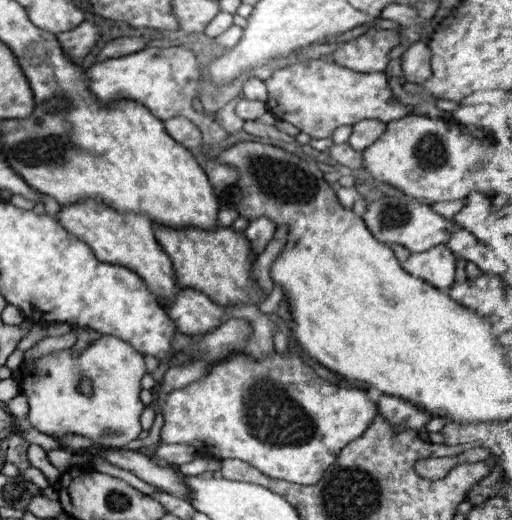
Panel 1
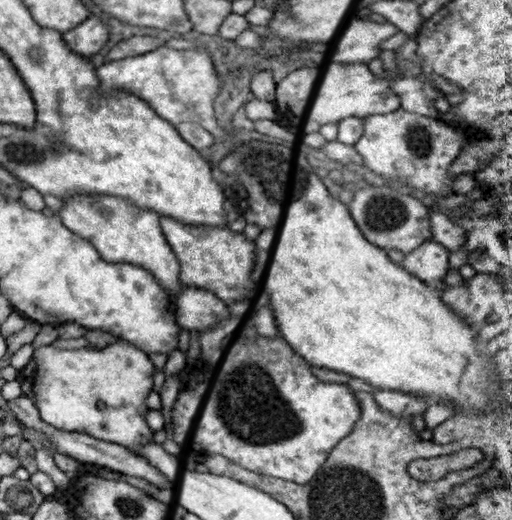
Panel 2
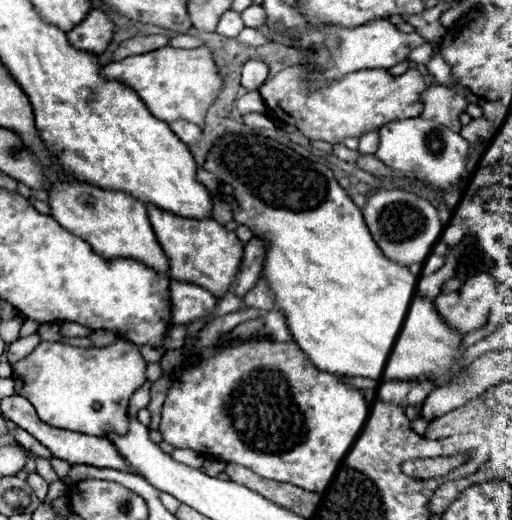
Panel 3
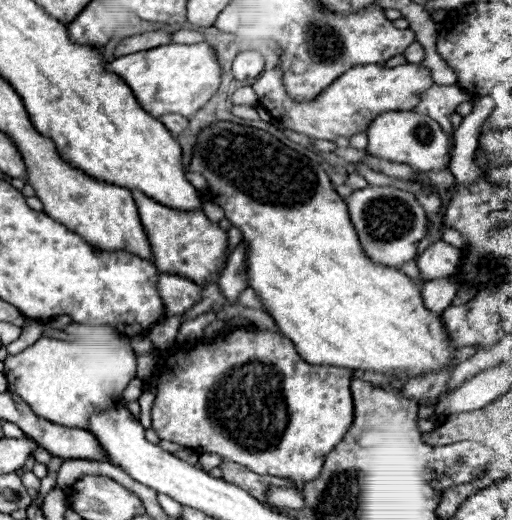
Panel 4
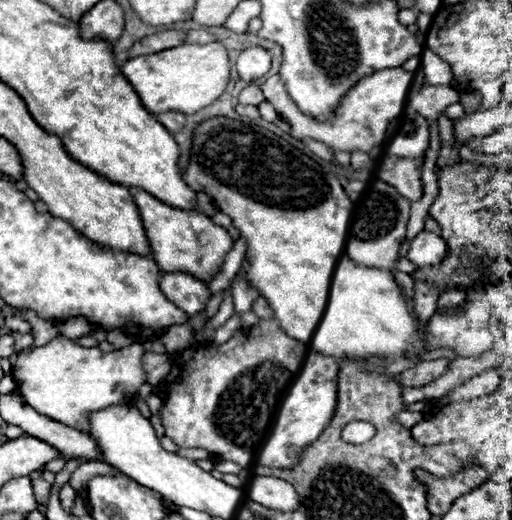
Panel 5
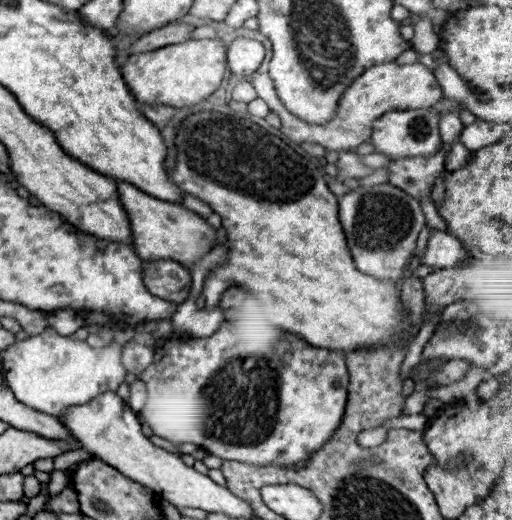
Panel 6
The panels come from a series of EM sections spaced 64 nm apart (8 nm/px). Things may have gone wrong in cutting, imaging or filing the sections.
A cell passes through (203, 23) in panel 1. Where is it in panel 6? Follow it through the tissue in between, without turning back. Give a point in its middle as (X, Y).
(215, 0)

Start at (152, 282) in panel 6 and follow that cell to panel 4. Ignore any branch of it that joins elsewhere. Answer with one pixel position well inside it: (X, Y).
(179, 294)

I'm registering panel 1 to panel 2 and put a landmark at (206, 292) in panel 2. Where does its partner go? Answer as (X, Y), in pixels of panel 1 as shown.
(195, 288)

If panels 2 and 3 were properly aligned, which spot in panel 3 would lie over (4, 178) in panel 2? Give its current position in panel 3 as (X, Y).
(2, 178)

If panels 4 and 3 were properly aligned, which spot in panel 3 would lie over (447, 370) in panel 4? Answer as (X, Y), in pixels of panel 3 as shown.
(436, 365)

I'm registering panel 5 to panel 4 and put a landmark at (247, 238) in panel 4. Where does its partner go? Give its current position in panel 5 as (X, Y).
(257, 242)

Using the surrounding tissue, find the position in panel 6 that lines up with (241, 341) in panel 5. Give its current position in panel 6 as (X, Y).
(227, 335)

